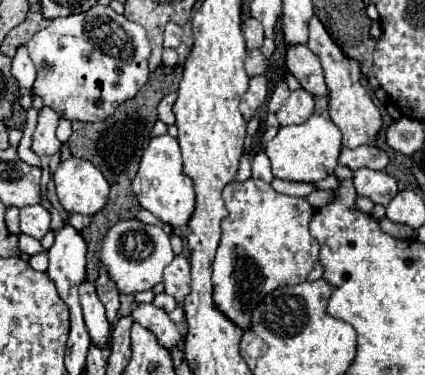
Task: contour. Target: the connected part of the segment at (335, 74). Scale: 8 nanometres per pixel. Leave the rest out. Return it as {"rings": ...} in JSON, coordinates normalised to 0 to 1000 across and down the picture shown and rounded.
{"rings":[[[739,43],[729,53],[729,107],[725,107],[725,128],[753,155],[758,181],[762,181],[762,203],[767,203],[767,224],[776,240],[776,315],[781,325],[805,347],[805,384],[819,395],[842,395],[852,384],[880,384],[880,368],[889,357],[889,347],[899,341],[899,315],[894,315],[894,293],[885,288],[885,277],[875,272],[871,251],[856,235],[856,213],[852,213],[852,187],[842,160],[828,160],[819,149],[809,149],[805,128],[781,107],[781,96],[767,85],[767,75],[753,64],[753,53]]]}

